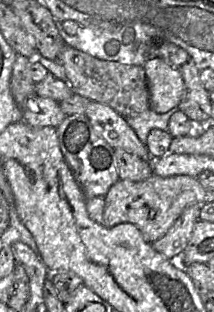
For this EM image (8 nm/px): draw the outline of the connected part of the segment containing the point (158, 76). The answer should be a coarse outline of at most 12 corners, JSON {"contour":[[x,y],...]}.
{"contour":[[160,58],[146,60],[150,108],[178,107],[181,73]]}

